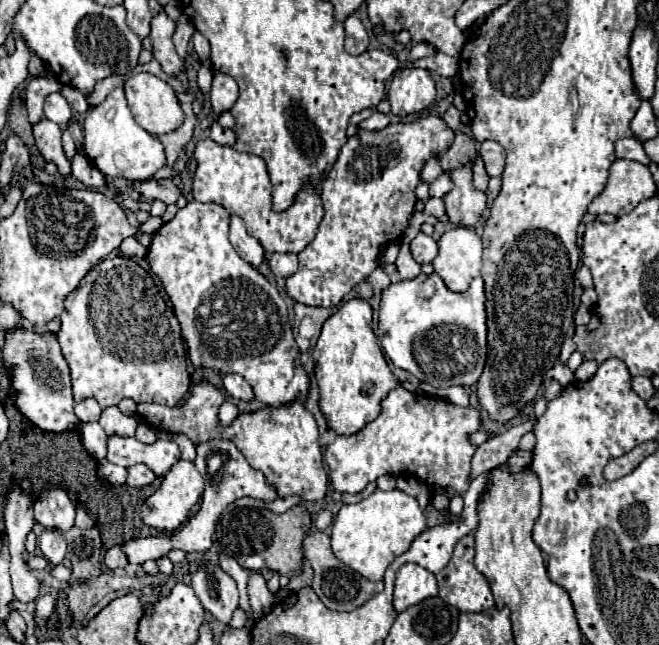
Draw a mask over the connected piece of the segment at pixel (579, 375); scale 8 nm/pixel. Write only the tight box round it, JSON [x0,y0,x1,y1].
[575,360,597,382]

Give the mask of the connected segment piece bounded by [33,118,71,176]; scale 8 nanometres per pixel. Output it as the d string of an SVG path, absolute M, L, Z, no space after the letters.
M43 118L39 124L33 126L33 134L35 134L35 144L37 144L41 156L47 162L53 162L63 176L69 176L71 162L67 160L63 146L61 146L61 128L55 122Z

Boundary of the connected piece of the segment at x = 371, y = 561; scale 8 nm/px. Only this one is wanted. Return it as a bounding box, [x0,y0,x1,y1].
[331,488,427,580]

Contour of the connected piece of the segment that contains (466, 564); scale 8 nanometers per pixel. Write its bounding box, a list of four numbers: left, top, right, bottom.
[435,534,495,612]

